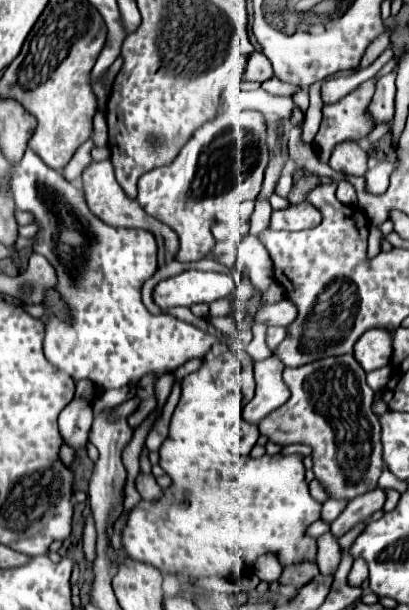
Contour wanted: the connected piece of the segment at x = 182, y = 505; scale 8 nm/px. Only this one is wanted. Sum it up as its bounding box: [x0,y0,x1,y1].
[121,343,321,581]

